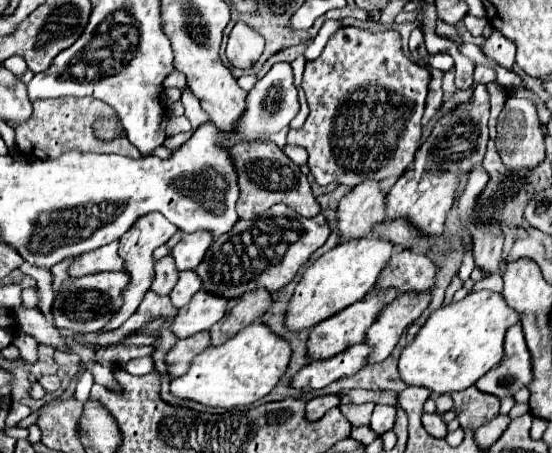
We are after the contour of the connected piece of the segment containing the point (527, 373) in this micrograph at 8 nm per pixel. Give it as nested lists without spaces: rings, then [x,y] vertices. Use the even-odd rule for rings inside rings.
[[[521,325],[509,327],[505,335],[505,359],[489,375],[483,375],[477,381],[477,389],[489,395],[495,395],[499,399],[515,393],[521,387],[527,387],[533,379],[531,371],[531,359],[525,345],[523,329]]]

